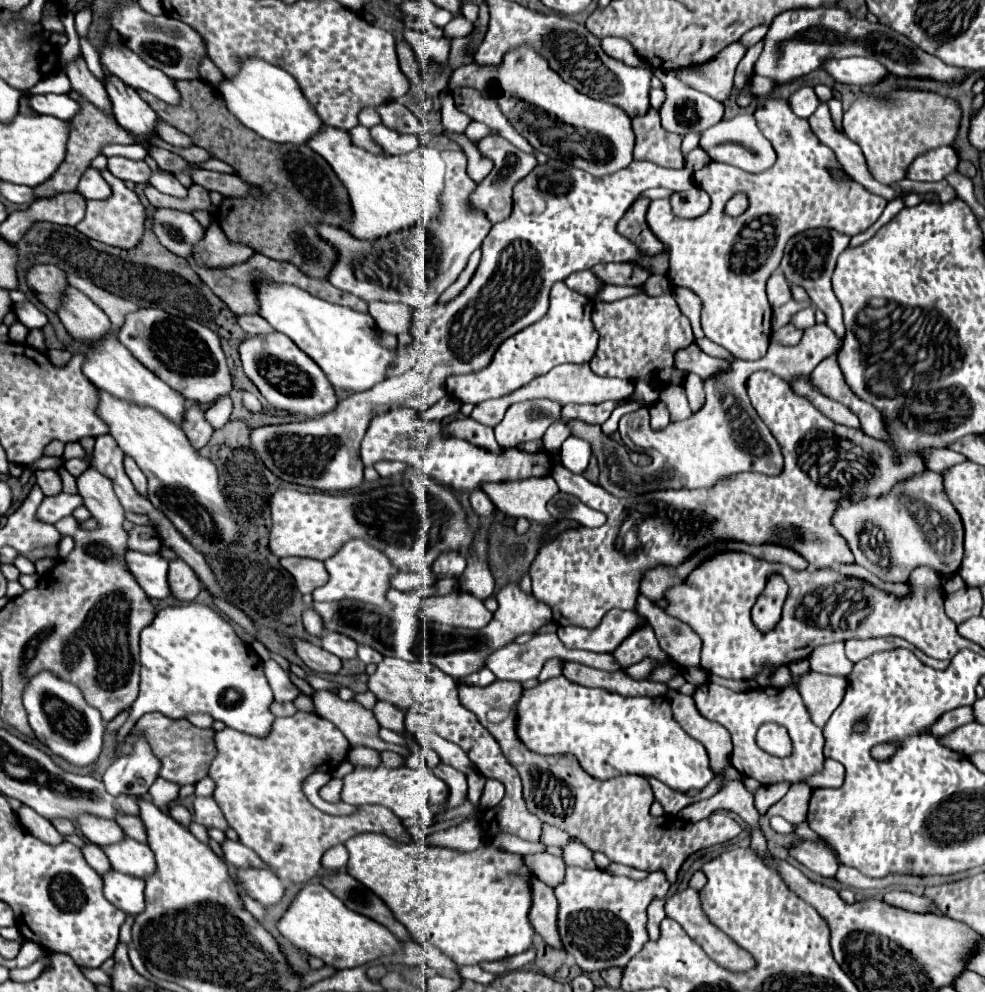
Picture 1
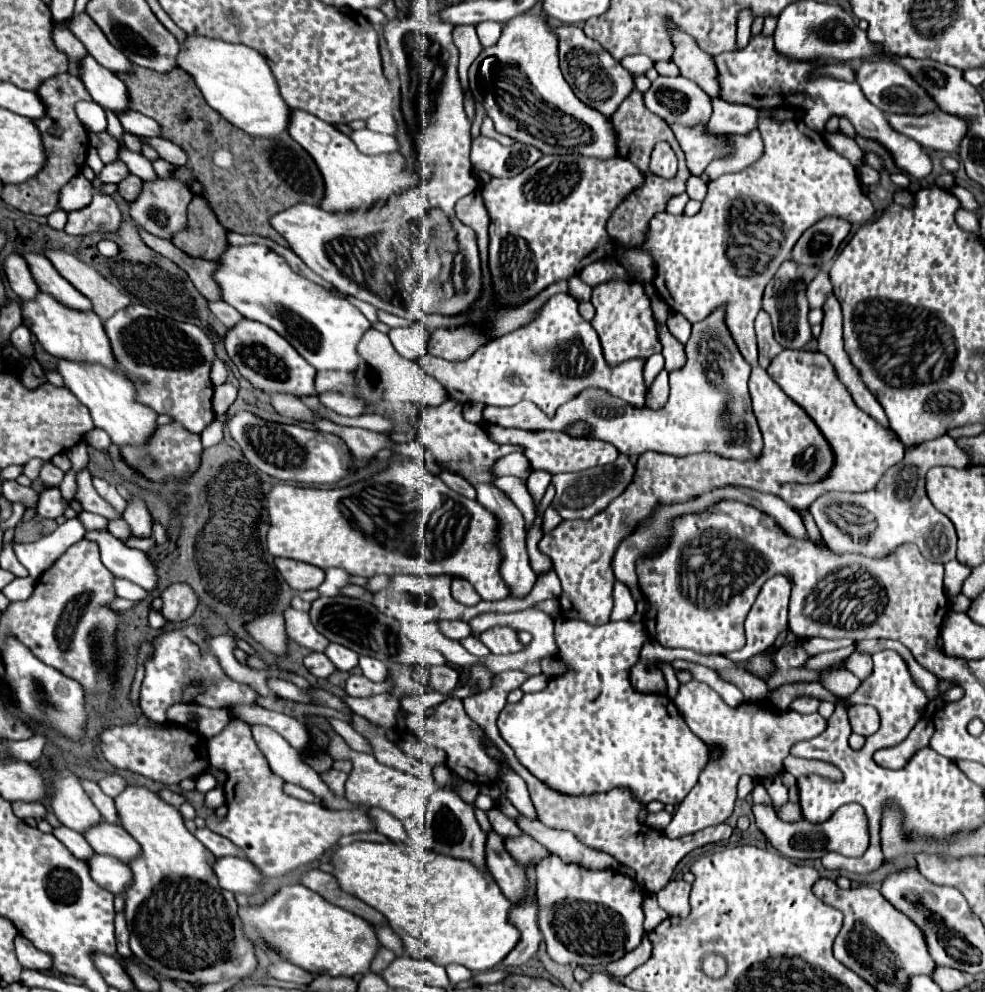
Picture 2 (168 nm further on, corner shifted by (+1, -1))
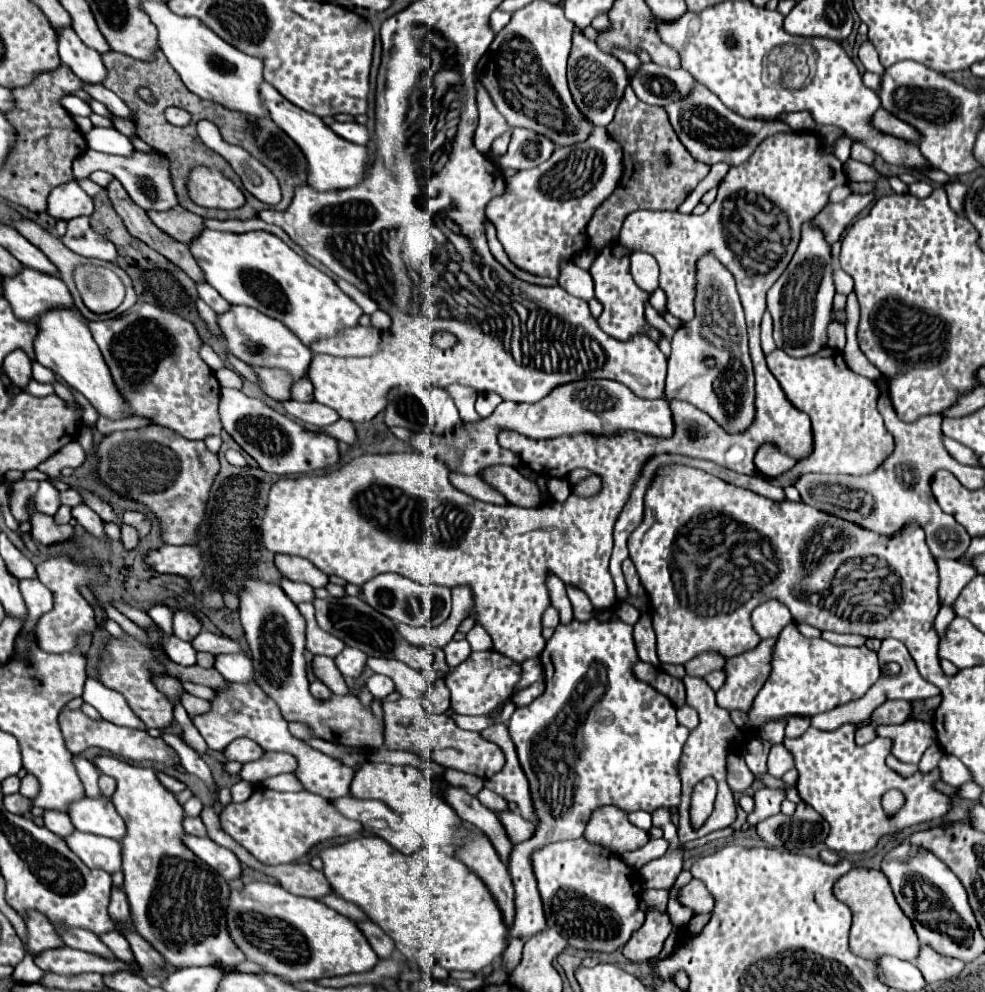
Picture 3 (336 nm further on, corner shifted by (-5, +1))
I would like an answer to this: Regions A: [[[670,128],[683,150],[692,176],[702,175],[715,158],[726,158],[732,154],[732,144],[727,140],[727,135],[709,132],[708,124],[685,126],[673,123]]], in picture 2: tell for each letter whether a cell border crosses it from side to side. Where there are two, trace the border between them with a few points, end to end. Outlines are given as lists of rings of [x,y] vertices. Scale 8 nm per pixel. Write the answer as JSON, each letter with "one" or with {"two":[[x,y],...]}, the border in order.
{"A":"one"}

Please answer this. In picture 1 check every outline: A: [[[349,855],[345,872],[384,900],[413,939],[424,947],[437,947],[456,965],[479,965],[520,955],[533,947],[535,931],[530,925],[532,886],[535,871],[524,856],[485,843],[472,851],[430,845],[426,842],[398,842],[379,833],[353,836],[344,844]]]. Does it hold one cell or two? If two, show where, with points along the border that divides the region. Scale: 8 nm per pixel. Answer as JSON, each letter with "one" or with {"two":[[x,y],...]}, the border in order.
{"A":"one"}

